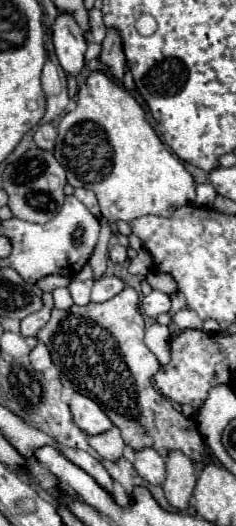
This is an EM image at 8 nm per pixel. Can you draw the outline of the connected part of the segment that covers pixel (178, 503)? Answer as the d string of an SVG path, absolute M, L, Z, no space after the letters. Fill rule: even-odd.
M171 451L167 455L167 479L163 483L167 503L175 509L187 509L195 481L197 477L191 459L181 451Z

